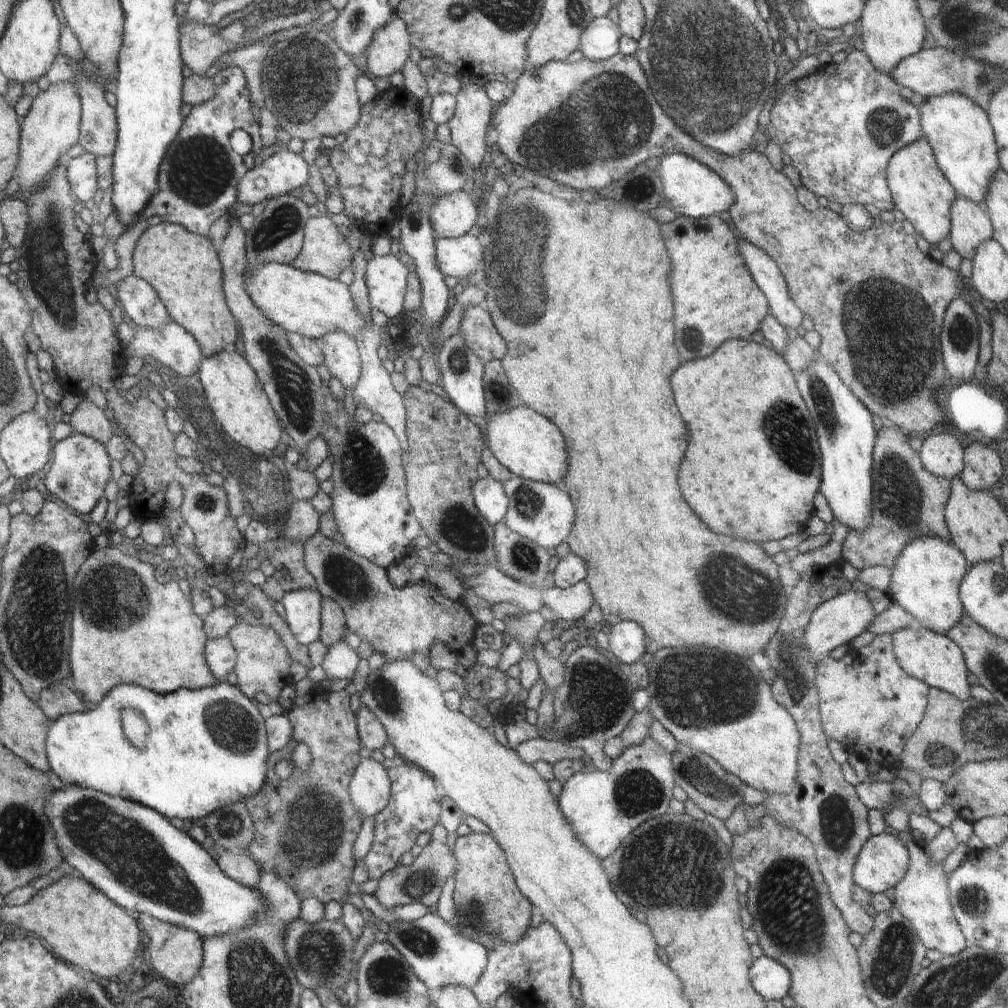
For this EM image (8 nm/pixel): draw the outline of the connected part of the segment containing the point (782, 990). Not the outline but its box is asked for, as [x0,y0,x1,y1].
[749,955,791,1001]

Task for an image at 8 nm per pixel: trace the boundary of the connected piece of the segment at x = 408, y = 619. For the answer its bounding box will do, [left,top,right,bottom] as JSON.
[304,531,476,674]

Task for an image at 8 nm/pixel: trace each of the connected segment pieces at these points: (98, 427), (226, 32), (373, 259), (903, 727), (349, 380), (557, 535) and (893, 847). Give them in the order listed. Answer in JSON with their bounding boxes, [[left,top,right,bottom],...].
[[69,398,113,443],[180,20,253,77],[365,255,408,318],[815,633,931,769],[320,331,362,388],[503,476,574,550],[853,833,911,896]]

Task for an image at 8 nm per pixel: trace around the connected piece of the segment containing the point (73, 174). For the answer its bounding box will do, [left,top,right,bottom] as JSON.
[66,151,98,202]

